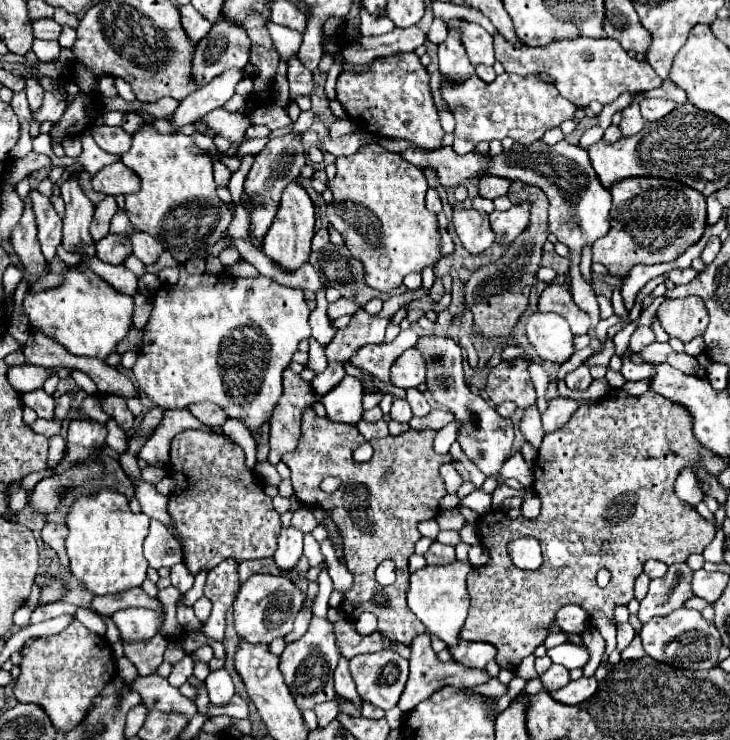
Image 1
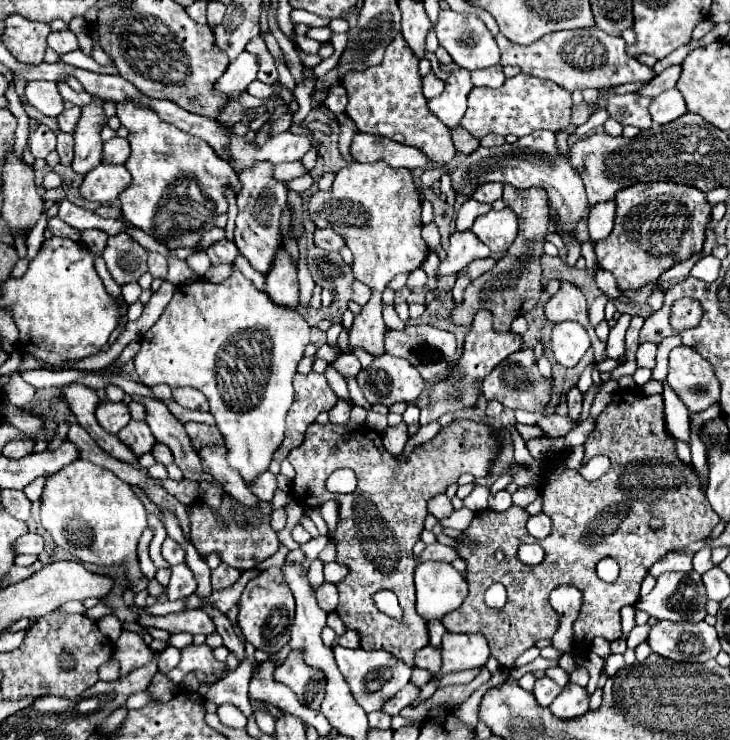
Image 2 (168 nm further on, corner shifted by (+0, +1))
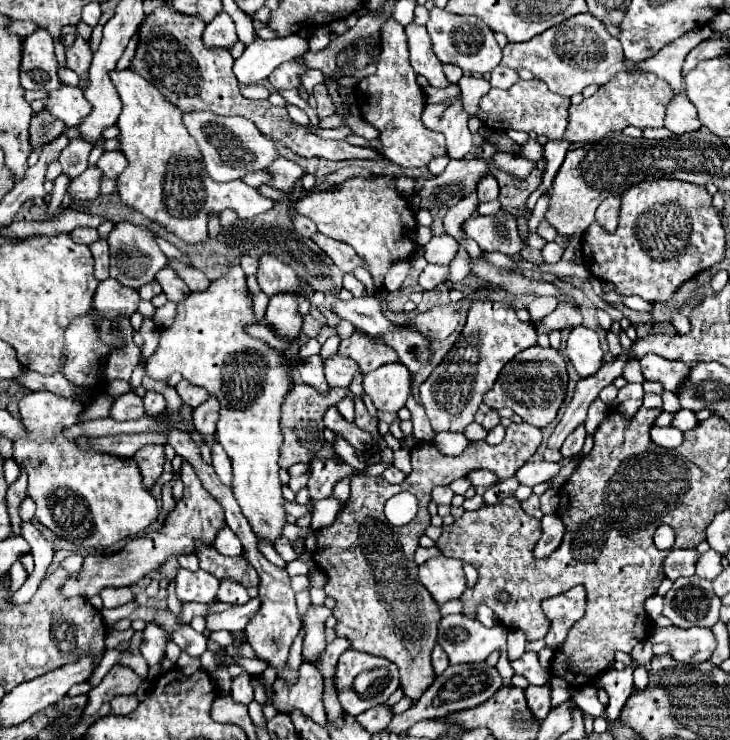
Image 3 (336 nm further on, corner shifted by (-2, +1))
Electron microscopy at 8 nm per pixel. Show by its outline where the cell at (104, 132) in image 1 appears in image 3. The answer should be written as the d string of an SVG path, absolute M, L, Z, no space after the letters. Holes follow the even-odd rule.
M115 150L115 152L105 152L97 166L103 170L103 182L101 182L101 194L107 196L107 194L113 194L117 188L115 188L115 180L119 178L119 174L127 168L127 160L125 160L125 154Z

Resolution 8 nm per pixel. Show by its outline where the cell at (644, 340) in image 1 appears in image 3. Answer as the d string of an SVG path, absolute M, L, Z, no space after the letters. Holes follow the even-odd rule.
M647 354L641 360L641 370L645 380L657 380L663 384L665 390L671 390L671 392L677 392L681 380L685 380L685 376L689 374L689 368L691 364L671 362L657 354Z

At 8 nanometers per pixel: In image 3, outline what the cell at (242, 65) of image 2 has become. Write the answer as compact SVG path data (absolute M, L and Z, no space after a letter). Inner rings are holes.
M297 34L279 40L255 40L245 48L243 56L235 60L233 72L239 84L257 84L263 82L279 64L303 56L307 50L307 40Z

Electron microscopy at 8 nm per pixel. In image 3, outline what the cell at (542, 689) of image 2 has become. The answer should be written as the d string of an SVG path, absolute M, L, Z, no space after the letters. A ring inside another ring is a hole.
M527 686L525 688L525 696L527 696L527 704L531 708L531 712L535 714L537 720L545 720L545 716L551 710L551 686Z

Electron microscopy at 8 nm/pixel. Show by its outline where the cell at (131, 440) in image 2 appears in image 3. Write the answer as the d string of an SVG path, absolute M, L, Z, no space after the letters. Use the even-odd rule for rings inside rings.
M147 444L145 448L139 448L133 454L133 460L139 464L145 488L151 490L153 484L155 484L155 480L163 474L163 462L165 462L163 446L161 444L155 444L155 446Z

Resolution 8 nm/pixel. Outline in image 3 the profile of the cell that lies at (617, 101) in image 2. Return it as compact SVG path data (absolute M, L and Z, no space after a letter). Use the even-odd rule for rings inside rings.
M621 72L621 74L617 74L617 78L609 80L603 86L599 86L599 90L591 98L585 98L581 104L569 108L569 126L567 126L565 138L569 142L597 142L597 140L605 138L609 132L621 132L625 126L659 128L659 126L663 126L665 104L671 100L671 96L673 96L673 90L669 88L669 84L665 80L661 80L661 78L657 78L655 74L643 72L643 74L633 76L633 74Z

